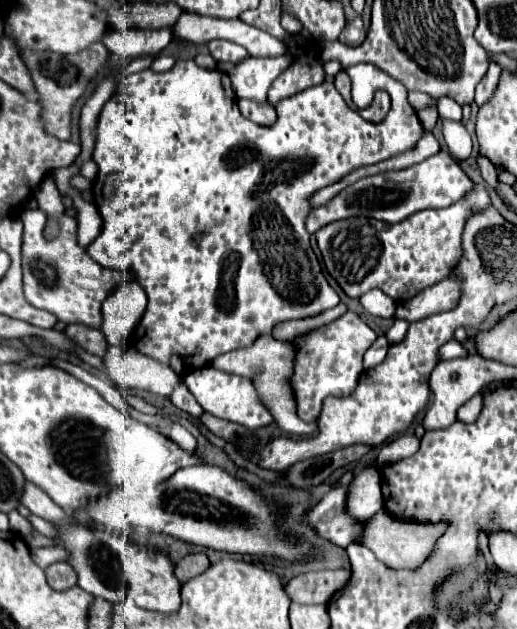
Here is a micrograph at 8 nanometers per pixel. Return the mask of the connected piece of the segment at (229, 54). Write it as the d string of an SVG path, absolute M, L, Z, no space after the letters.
M212 40L212 44L206 44L206 48L210 50L212 58L216 62L232 62L232 64L238 64L242 62L248 52L244 46L238 46L238 44L232 44L228 40Z

